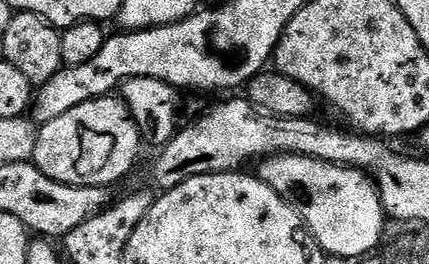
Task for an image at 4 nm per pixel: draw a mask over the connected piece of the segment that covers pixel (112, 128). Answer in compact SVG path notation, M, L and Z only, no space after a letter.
M121 98L93 99L37 128L32 162L61 183L109 188L110 183L120 182L133 169L138 159L138 143L138 126Z

